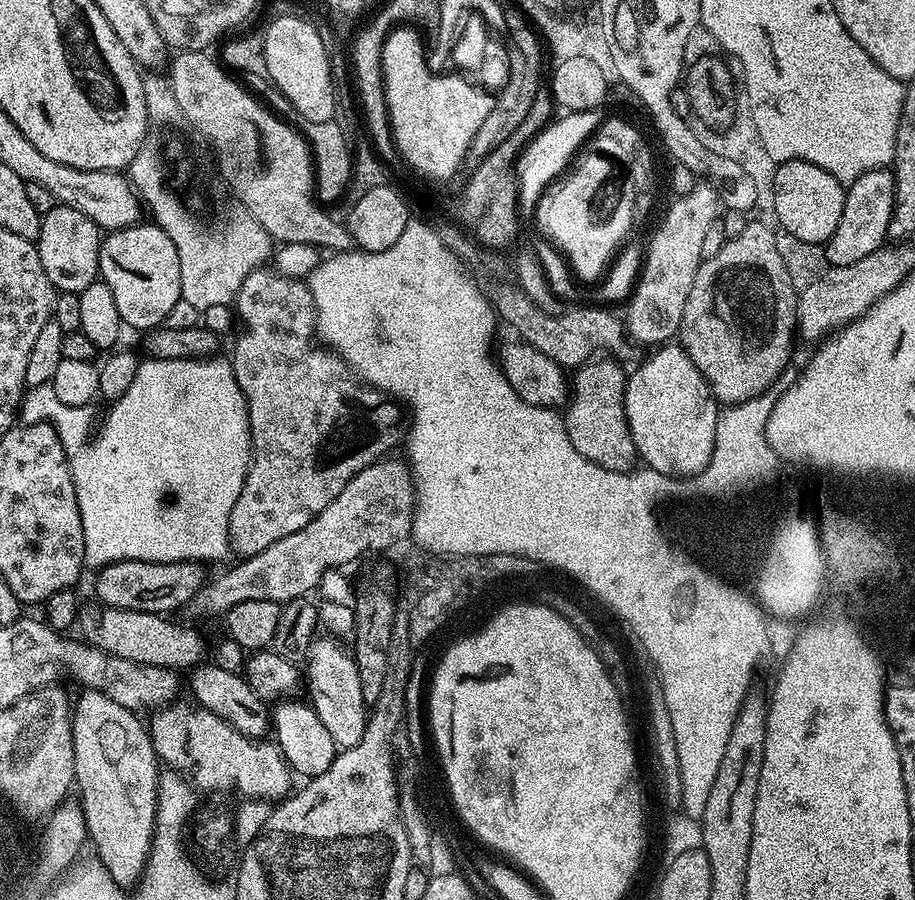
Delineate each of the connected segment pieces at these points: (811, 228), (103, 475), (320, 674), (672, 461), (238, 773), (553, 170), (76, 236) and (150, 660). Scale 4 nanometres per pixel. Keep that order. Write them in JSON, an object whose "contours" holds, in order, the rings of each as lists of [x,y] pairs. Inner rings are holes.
{"contours":[[[[783,161],[774,174],[774,190],[770,194],[772,208],[776,211],[775,223],[780,223],[787,235],[802,242],[823,245],[834,234],[838,218],[842,218],[845,191],[845,185],[810,162]]],[[[224,358],[189,359],[189,360],[140,360],[138,370],[134,374],[134,382],[130,382],[130,390],[122,394],[122,398],[111,401],[108,417],[100,428],[100,433],[92,441],[84,440],[84,436],[74,429],[63,429],[60,441],[68,455],[70,474],[76,487],[78,514],[82,520],[82,538],[84,539],[84,562],[92,570],[99,570],[120,560],[120,552],[208,552],[215,557],[222,538],[228,535],[230,510],[234,510],[234,502],[238,502],[238,494],[242,494],[242,482],[248,473],[252,461],[252,435],[248,425],[248,411],[244,402],[244,392],[234,378],[231,359]]],[[[330,636],[313,639],[304,662],[304,682],[308,684],[311,707],[319,716],[339,749],[352,748],[364,737],[368,708],[361,692],[356,662],[337,639]]],[[[668,342],[657,347],[656,352],[645,364],[631,369],[628,385],[624,391],[624,409],[630,426],[630,434],[634,438],[637,457],[647,467],[658,470],[662,476],[685,478],[684,476],[699,477],[710,462],[714,450],[714,430],[718,415],[718,401],[713,396],[706,378],[690,362],[686,350],[679,343]]],[[[176,705],[159,709],[148,724],[156,757],[163,765],[186,777],[200,792],[234,791],[250,800],[280,800],[289,795],[294,778],[273,743],[242,735],[224,719],[199,706]]],[[[596,110],[590,112],[569,112],[561,115],[561,117],[561,120],[559,117],[555,122],[549,124],[525,148],[524,155],[518,161],[518,183],[520,186],[518,212],[521,217],[535,217],[536,205],[540,203],[540,197],[543,196],[544,189],[573,163],[572,155],[580,147],[580,150],[585,147],[586,141],[592,136],[602,121],[601,113]]],[[[57,204],[40,218],[40,233],[34,241],[42,270],[50,278],[57,293],[86,290],[100,274],[100,242],[102,230],[86,214],[65,204]]],[[[97,605],[81,607],[77,627],[87,642],[112,656],[142,665],[156,665],[173,670],[190,670],[205,657],[204,642],[192,628],[182,628],[159,613],[105,607],[98,613]],[[98,609],[98,610],[97,610]],[[204,654],[204,656],[203,656]]]]}

